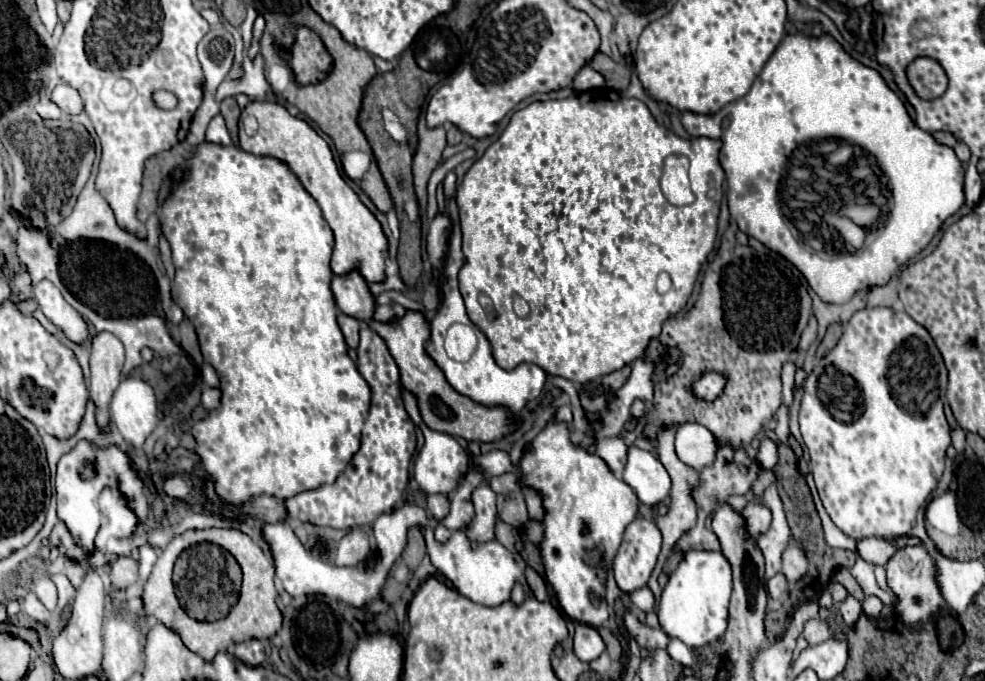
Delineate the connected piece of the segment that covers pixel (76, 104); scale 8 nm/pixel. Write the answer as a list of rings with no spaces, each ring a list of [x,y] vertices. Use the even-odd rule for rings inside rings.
[[[57,85],[53,89],[53,93],[51,93],[51,101],[57,103],[63,113],[69,113],[69,115],[83,113],[81,95],[73,87],[69,87],[69,85]]]

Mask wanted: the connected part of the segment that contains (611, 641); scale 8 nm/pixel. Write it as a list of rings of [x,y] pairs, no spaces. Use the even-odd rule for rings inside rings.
[[[601,627],[599,633],[601,633],[601,637],[603,637],[605,645],[607,645],[607,653],[611,655],[611,659],[619,659],[621,657],[621,643],[619,643],[619,639],[607,627]]]

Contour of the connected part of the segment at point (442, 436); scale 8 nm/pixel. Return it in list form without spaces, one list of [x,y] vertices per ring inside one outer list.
[[[425,425],[421,429],[423,429],[423,435],[425,435],[425,445],[415,459],[413,477],[419,485],[419,489],[425,491],[427,495],[431,495],[431,493],[451,493],[453,489],[457,489],[461,479],[469,471],[469,453],[449,433],[433,431]]]

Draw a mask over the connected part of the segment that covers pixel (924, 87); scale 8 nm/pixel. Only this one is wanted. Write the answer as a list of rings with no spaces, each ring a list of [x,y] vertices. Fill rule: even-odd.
[[[927,57],[915,59],[906,70],[909,83],[921,99],[941,97],[947,89],[947,75],[943,67]]]

